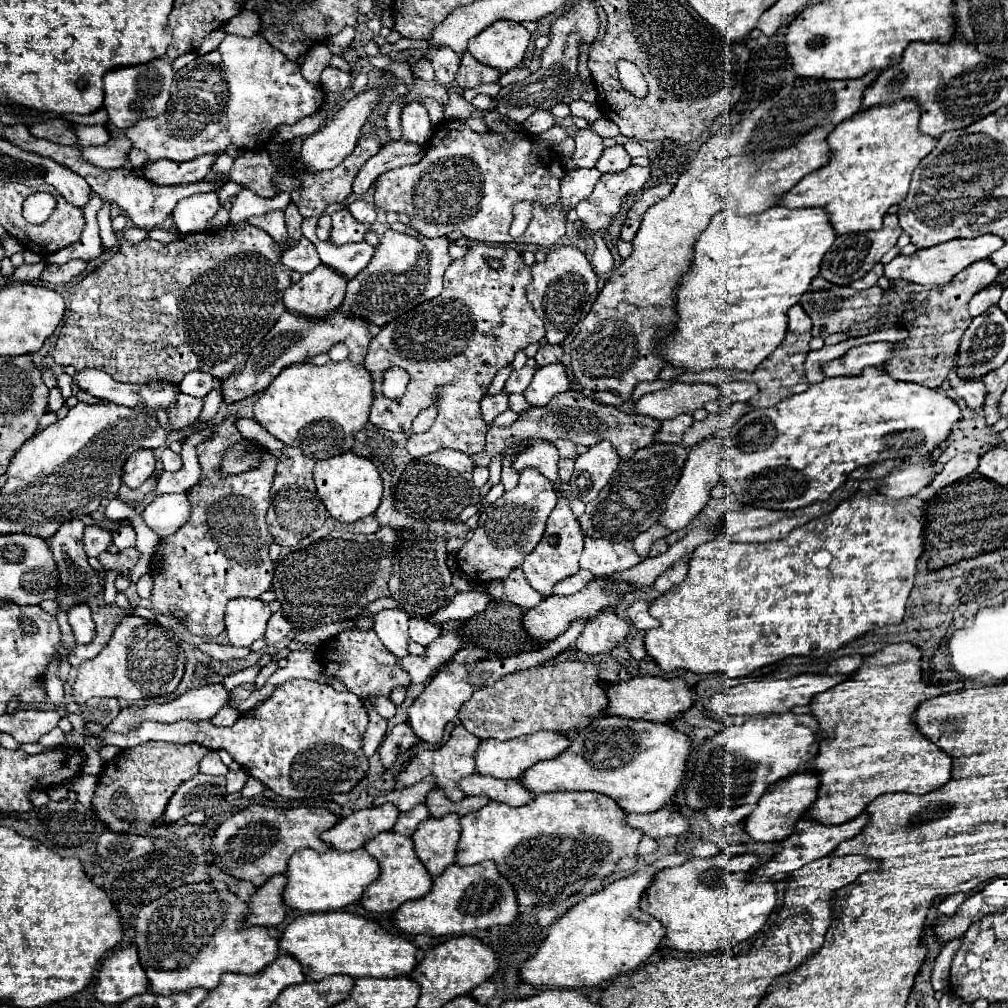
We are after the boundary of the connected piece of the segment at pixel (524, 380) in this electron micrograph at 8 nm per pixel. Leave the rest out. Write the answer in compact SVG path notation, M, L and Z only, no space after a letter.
M528 359L526 365L524 365L524 369L512 371L510 377L508 377L508 381L506 381L506 385L504 385L504 393L508 393L508 395L522 393L530 385L530 379L534 375L534 365L536 365L536 361Z

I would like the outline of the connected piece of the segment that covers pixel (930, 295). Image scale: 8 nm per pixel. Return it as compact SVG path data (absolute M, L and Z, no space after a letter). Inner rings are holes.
M986 259L982 263L972 263L970 267L960 271L950 283L938 287L906 283L902 279L890 281L890 287L882 295L882 305L878 313L864 323L856 323L848 327L844 333L846 337L862 337L874 333L876 329L888 329L888 327L906 329L910 335L904 341L894 343L894 351L886 359L882 369L892 379L912 381L928 389L938 389L954 365L954 355L958 353L960 337L972 323L968 301L972 299L972 295L988 287L998 277L998 273L1000 269Z

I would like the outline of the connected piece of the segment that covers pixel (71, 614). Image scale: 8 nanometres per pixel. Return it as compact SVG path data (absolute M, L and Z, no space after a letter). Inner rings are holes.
M80 603L80 605L74 605L68 609L68 623L74 631L78 645L86 645L94 639L94 635L96 635L94 621L92 621L90 607L86 603Z

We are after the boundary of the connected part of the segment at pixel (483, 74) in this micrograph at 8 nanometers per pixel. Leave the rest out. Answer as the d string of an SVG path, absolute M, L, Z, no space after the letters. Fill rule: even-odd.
M468 51L462 55L460 71L456 75L456 85L468 89L482 83L496 83L500 79L500 71L476 61Z

